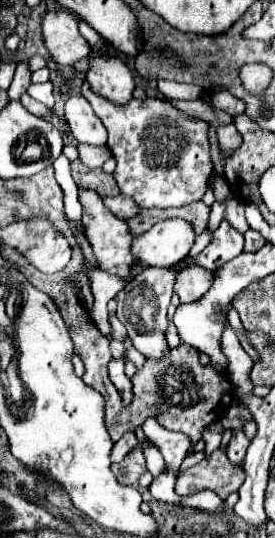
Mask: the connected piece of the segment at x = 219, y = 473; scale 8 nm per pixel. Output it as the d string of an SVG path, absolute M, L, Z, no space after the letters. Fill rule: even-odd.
M218 448L200 464L182 472L176 480L176 494L186 496L210 488L220 498L226 498L230 492L240 490L240 486L244 484L244 470L240 466L232 466L226 458L222 458L224 452Z

